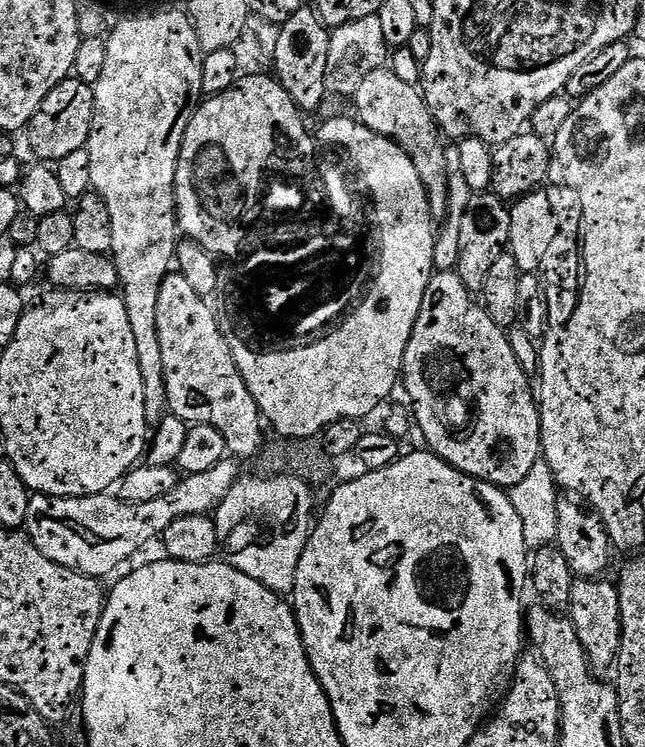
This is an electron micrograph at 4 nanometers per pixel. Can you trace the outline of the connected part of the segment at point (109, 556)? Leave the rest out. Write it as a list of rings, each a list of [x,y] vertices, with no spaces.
[[[178,485],[166,498],[154,502],[129,504],[112,494],[103,496],[44,496],[36,508],[36,525],[30,531],[42,554],[62,566],[93,578],[104,578],[107,572],[136,556],[152,539],[163,537],[182,514],[190,510],[190,486]]]

